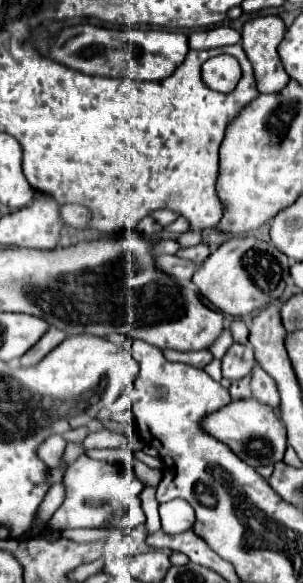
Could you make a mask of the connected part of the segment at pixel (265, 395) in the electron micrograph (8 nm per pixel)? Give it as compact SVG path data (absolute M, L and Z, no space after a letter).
M262 367L252 369L252 393L260 403L270 405L278 413L278 387L274 387L274 379Z

